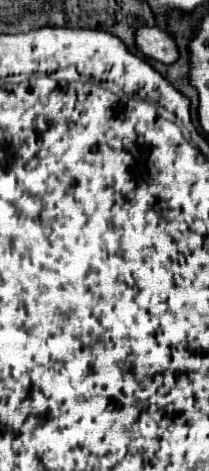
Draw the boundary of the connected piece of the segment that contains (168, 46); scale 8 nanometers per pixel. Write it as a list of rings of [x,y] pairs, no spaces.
[[[142,26],[136,32],[136,46],[140,48],[140,52],[148,58],[154,58],[162,64],[174,64],[178,60],[178,46],[176,42],[162,32],[158,26]]]

